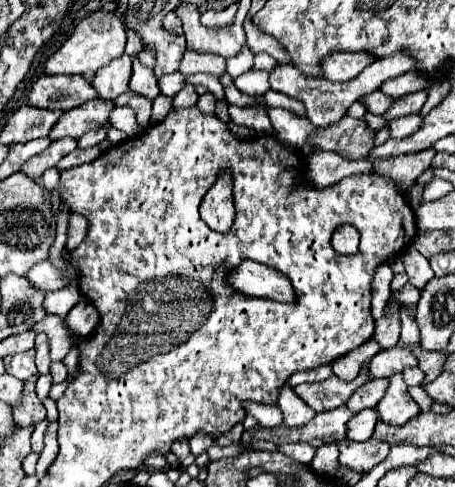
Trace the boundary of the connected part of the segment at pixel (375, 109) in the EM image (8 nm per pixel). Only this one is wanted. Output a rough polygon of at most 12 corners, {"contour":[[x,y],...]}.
{"contour":[[381,91],[361,99],[369,113],[383,115],[393,97]]}

